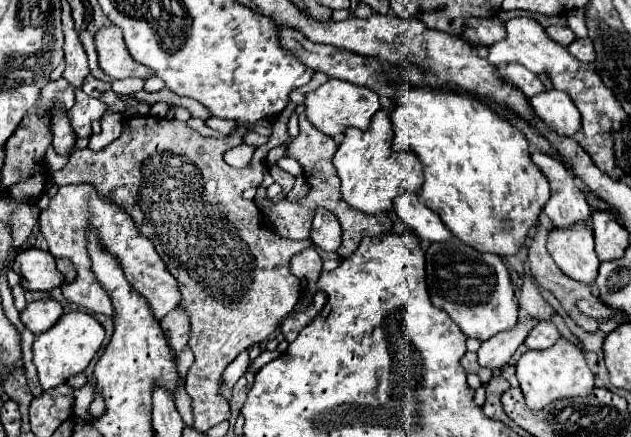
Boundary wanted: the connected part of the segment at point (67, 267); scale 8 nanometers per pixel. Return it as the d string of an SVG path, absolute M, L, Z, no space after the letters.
M66 258L56 260L56 266L58 266L58 270L60 270L62 276L64 276L64 284L70 284L70 282L76 278L76 270L74 270L74 266L70 264L70 260L66 260Z

